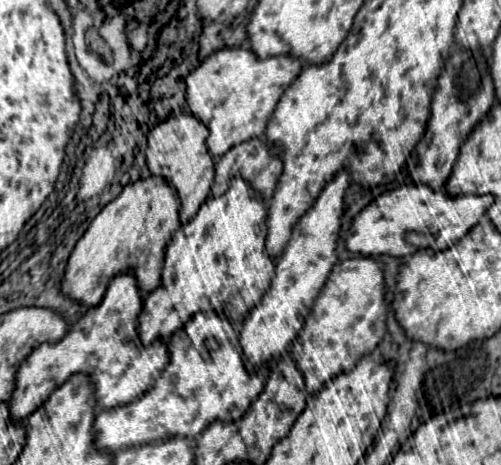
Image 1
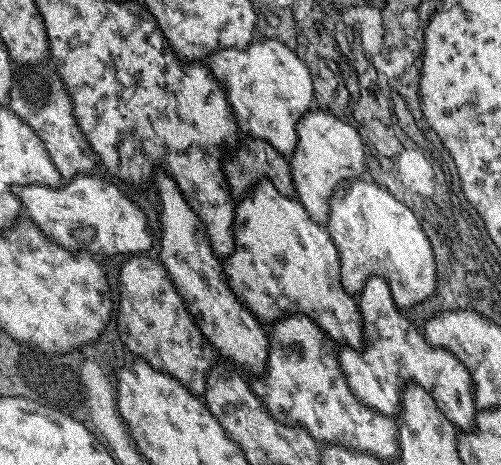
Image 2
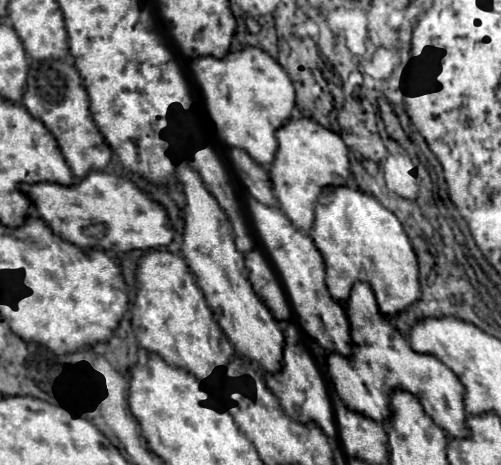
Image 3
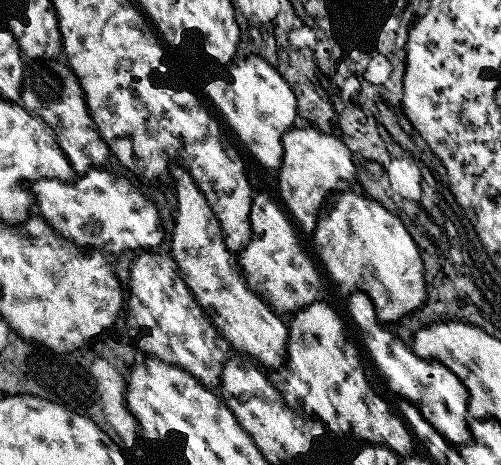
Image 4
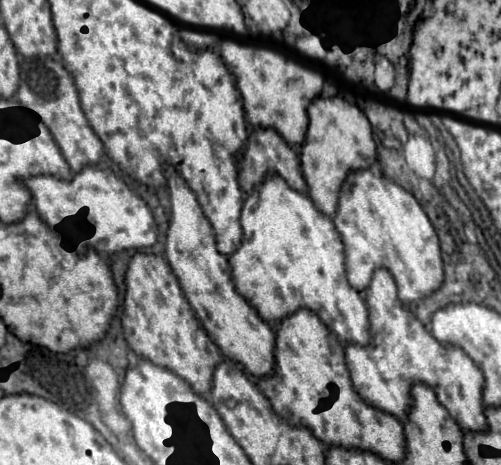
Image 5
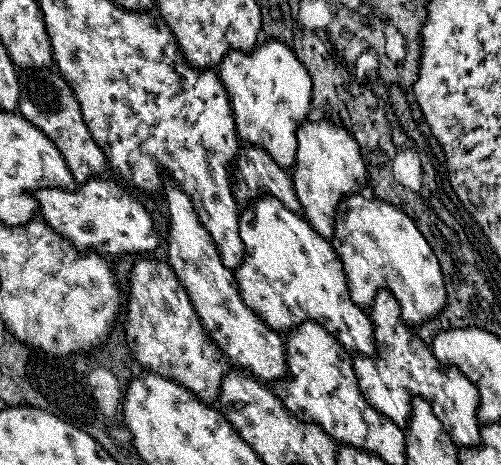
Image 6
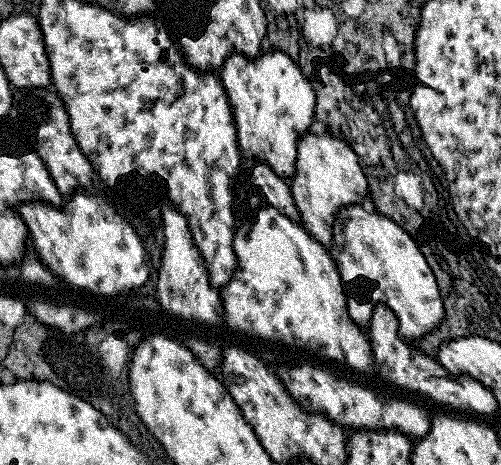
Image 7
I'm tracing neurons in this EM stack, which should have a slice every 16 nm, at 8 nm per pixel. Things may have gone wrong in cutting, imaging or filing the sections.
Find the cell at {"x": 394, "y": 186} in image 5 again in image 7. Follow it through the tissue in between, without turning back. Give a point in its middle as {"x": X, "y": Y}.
{"x": 378, "y": 261}

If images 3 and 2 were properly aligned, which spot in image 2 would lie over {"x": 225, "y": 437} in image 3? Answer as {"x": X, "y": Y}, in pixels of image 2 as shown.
{"x": 212, "y": 441}

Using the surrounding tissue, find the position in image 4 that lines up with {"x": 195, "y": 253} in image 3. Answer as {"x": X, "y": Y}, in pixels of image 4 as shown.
{"x": 183, "y": 253}

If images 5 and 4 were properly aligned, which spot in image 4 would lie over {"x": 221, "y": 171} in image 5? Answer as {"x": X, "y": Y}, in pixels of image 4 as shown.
{"x": 232, "y": 170}

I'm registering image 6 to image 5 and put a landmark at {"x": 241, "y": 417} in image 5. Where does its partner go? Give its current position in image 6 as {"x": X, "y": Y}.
{"x": 250, "y": 417}

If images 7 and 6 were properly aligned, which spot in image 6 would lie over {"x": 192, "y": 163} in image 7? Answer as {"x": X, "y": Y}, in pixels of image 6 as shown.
{"x": 192, "y": 148}

